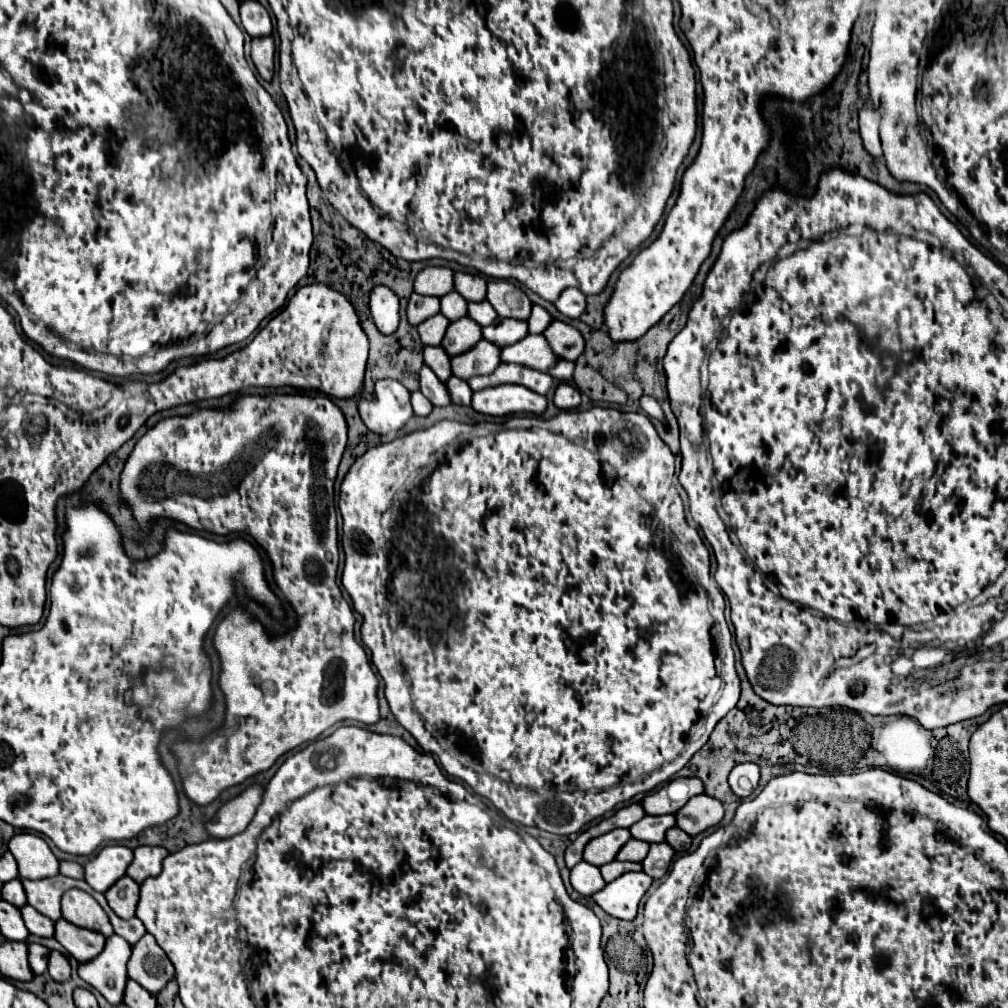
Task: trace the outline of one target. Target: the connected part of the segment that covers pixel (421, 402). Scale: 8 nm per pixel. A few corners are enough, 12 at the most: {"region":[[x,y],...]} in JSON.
{"region":[[421,391],[411,393],[415,415],[425,417],[433,405]]}

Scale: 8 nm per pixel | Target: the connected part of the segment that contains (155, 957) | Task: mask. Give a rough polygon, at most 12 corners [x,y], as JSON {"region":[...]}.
{"region":[[149,933],[133,945],[127,971],[153,995],[175,967]]}

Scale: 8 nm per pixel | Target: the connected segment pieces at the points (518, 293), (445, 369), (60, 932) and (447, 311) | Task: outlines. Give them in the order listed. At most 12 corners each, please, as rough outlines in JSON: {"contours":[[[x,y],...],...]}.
{"contours":[[[489,281],[487,301],[499,317],[525,321],[529,297],[507,281]],[[425,347],[425,365],[441,381],[451,373],[451,355],[443,347]],[[65,919],[55,939],[79,961],[95,959],[105,937]],[[451,291],[441,297],[441,313],[449,321],[467,315],[467,299]]]}

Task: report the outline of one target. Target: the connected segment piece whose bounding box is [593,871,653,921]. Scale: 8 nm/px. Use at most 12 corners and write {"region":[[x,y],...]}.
{"region":[[625,873],[593,899],[611,917],[633,921],[653,879]]}

